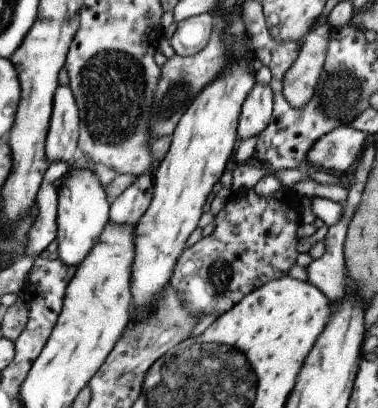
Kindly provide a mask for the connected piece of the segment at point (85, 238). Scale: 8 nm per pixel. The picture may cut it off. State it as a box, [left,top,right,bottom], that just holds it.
[53,168,109,267]

